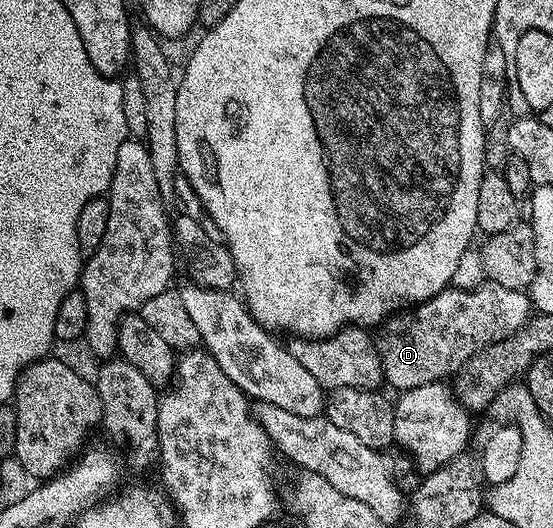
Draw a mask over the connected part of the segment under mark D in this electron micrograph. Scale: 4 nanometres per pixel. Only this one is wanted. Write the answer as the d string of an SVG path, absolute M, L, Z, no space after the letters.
M483 282L477 287L464 291L462 287L448 286L435 297L410 307L404 311L390 315L380 324L375 335L377 352L383 365L385 383L394 387L394 392L410 391L419 385L427 385L438 381L448 380L457 374L457 370L487 345L495 345L514 333L529 322L531 318L531 304L525 291L507 289L503 285Z

